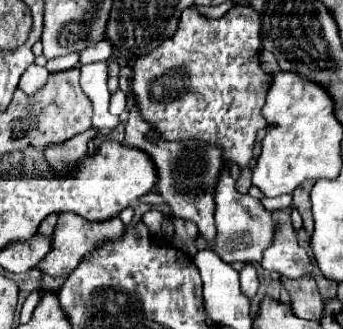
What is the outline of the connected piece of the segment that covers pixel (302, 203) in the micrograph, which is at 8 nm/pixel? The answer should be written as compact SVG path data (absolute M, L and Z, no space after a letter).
M304 181L294 193L294 207L300 211L302 219L304 219L304 229L308 235L312 235L312 229L314 229L314 221L312 221L312 211L310 211L310 191L312 191L312 185L310 181Z

